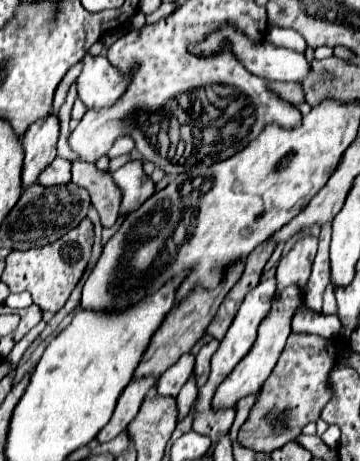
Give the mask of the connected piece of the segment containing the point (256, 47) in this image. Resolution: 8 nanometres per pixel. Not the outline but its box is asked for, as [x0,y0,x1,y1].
[193,28,311,82]

